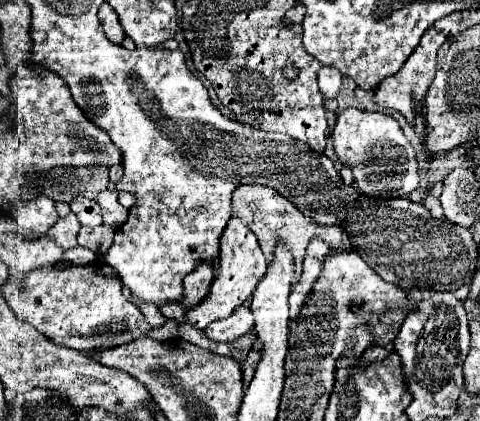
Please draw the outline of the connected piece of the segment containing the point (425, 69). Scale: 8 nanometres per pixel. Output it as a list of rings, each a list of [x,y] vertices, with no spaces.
[[[429,27],[425,31],[425,35],[421,37],[421,43],[419,47],[413,51],[413,55],[405,61],[405,65],[391,77],[383,79],[375,89],[373,89],[373,103],[381,105],[381,107],[389,107],[389,109],[395,109],[399,111],[407,123],[413,127],[413,119],[417,115],[417,105],[421,105],[425,101],[425,95],[433,83],[433,75],[437,71],[437,51],[439,47],[445,43],[445,35],[437,33],[435,27]]]

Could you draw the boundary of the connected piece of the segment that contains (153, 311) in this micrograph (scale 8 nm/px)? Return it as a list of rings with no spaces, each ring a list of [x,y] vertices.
[[[131,295],[131,299],[137,303],[139,311],[143,313],[145,321],[147,321],[151,327],[161,327],[161,323],[165,321],[165,317],[161,315],[161,311],[159,311],[153,303],[143,303],[143,299],[137,299],[135,295]]]

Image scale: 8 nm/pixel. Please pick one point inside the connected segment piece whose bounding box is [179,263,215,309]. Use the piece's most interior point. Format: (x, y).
(195, 285)

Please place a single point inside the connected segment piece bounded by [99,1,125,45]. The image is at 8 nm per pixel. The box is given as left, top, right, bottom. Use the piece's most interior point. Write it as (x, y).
(108, 17)

